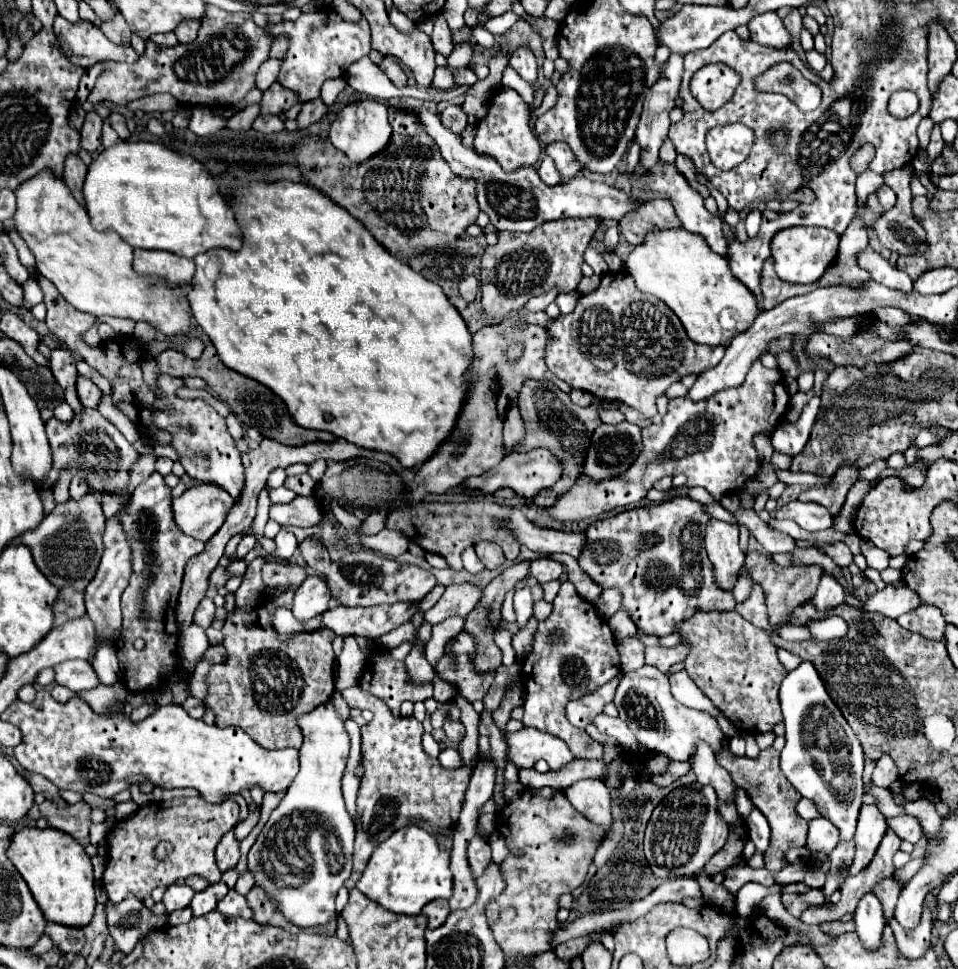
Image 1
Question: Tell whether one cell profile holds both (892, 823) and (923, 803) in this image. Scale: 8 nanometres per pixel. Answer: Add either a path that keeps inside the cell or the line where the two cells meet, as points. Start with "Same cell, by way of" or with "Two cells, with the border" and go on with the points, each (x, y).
Two cells, with the border (905, 813), (914, 816), (917, 820), (919, 820), (919, 824), (923, 829), (924, 835)

